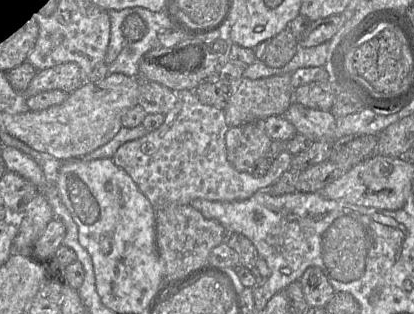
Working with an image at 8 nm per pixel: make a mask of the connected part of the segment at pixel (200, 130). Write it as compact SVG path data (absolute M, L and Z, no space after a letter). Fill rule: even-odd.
M194 91L174 93L177 103L165 115L163 124L140 139L121 145L112 157L114 164L132 178L154 209L168 204L189 205L195 199L243 201L270 187L290 169L293 155L283 150L262 177L237 171L227 158L226 133L230 127L224 111L201 103Z

